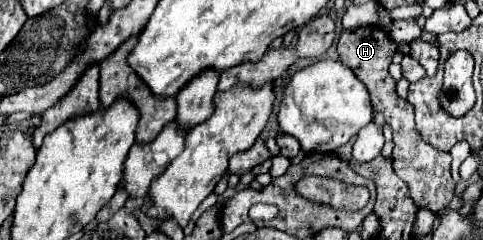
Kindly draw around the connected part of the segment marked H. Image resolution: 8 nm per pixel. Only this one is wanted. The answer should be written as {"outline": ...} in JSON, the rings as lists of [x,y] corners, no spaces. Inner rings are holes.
{"outline":[[[375,25],[343,29],[339,43],[337,43],[341,63],[351,67],[355,71],[355,75],[367,85],[371,99],[373,99],[375,113],[383,113],[385,121],[393,129],[393,143],[395,143],[393,171],[399,175],[401,181],[407,183],[409,195],[419,209],[429,209],[433,213],[441,213],[443,209],[447,209],[447,205],[453,197],[453,191],[455,191],[455,181],[451,179],[451,155],[427,145],[419,137],[419,133],[415,129],[415,121],[413,121],[411,103],[397,95],[395,79],[389,75],[389,65],[391,65],[395,49],[397,49],[397,45],[389,39],[389,33]]]}

